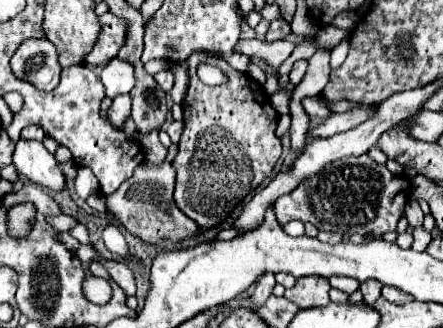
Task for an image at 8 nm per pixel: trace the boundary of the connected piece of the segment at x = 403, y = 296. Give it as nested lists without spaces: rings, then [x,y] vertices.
[[[384,287],[382,289],[382,297],[386,297],[388,301],[392,301],[392,303],[408,303],[408,301],[414,301],[414,297],[412,295],[408,295],[408,293],[404,293],[404,291],[398,291],[398,289],[394,289],[394,287]]]

